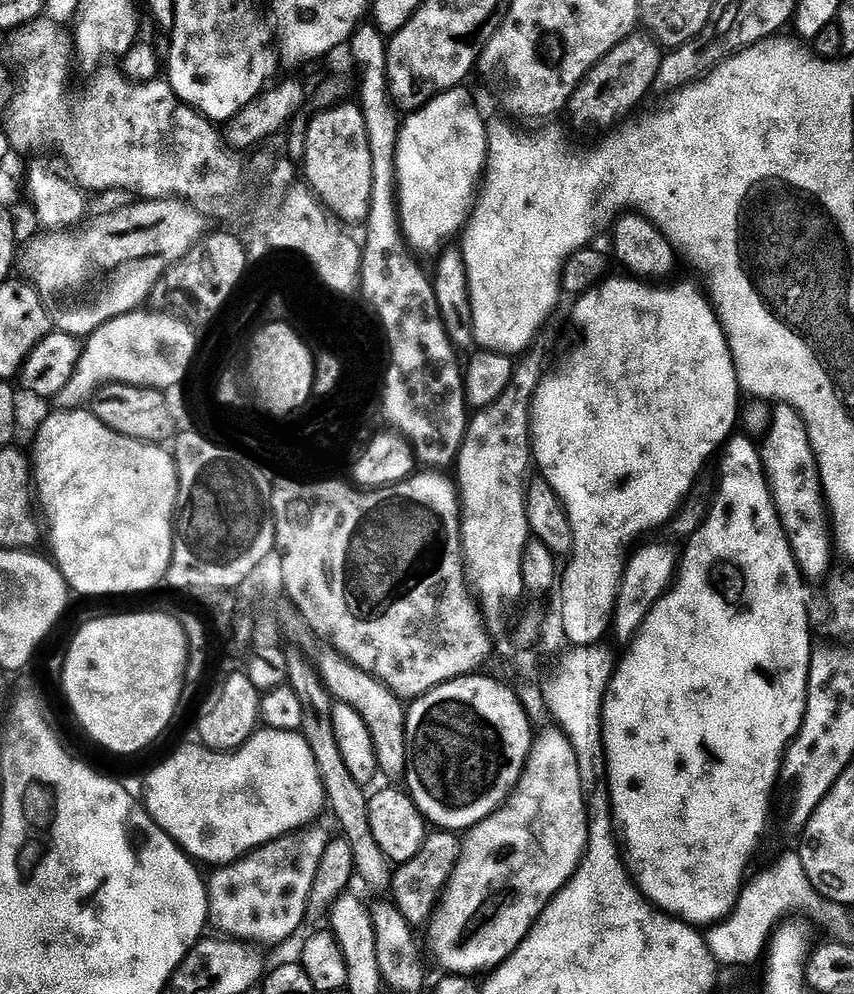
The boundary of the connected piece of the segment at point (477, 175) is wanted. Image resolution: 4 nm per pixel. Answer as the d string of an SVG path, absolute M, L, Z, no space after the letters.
M463 87L450 88L425 99L419 105L421 108L406 118L404 116L399 125L400 180L404 180L404 200L408 200L408 212L412 212L412 232L416 232L415 251L420 254L432 252L435 248L443 249L448 244L447 240L467 225L488 167L488 124L473 97L464 91Z

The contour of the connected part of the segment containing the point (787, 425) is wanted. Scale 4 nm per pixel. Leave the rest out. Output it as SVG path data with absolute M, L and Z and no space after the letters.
M777 403L775 408L778 409L778 416L770 416L774 430L766 430L770 433L770 438L762 438L758 444L764 474L768 477L780 521L797 561L804 566L816 564L820 556L833 551L834 536L830 531L822 490L818 485L815 456L808 442L804 419L799 412L795 412L788 404Z

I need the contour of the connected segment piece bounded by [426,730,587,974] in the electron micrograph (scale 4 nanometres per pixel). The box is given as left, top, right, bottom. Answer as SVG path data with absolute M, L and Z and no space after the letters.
M560 730L554 732L544 732L535 737L532 742L532 749L528 755L528 760L524 764L524 773L520 775L520 780L513 788L511 796L504 801L503 805L494 813L490 814L482 822L478 822L473 828L468 829L462 840L462 851L460 860L456 863L456 868L452 871L450 882L444 887L444 894L440 898L440 903L436 905L436 913L432 915L430 923L427 925L426 933L432 939L432 948L440 952L440 964L443 971L448 974L477 974L476 972L487 973L495 970L511 956L513 950L520 945L528 933L531 932L533 924L540 918L541 912L547 906L548 901L567 884L569 878L576 872L576 867L580 865L580 860L584 856L584 847L587 842L587 816L583 806L583 794L580 789L581 780L579 778L578 762L575 752L567 737Z

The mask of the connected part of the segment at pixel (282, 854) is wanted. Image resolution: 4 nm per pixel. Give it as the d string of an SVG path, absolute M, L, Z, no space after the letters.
M312 827L271 840L233 864L217 867L213 871L216 873L207 877L208 914L224 931L221 933L249 942L276 944L299 930L308 912L308 899L313 899L315 874L330 839L326 829Z

